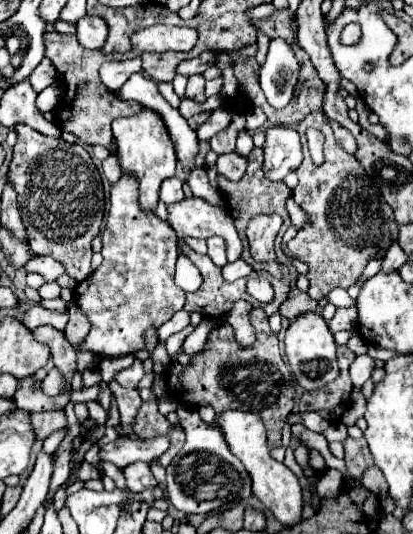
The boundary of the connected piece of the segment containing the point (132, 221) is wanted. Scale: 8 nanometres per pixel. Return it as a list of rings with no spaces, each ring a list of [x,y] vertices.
[[[123,173],[121,179],[111,185],[111,209],[103,231],[103,263],[97,271],[91,273],[91,277],[77,283],[75,287],[75,303],[91,321],[91,331],[81,349],[87,349],[95,355],[103,351],[103,357],[119,357],[145,349],[145,331],[151,327],[157,329],[185,305],[185,291],[179,289],[173,281],[177,263],[177,235],[173,233],[173,229],[169,229],[167,221],[161,221],[155,213],[141,209],[137,193],[139,181],[129,173]]]

